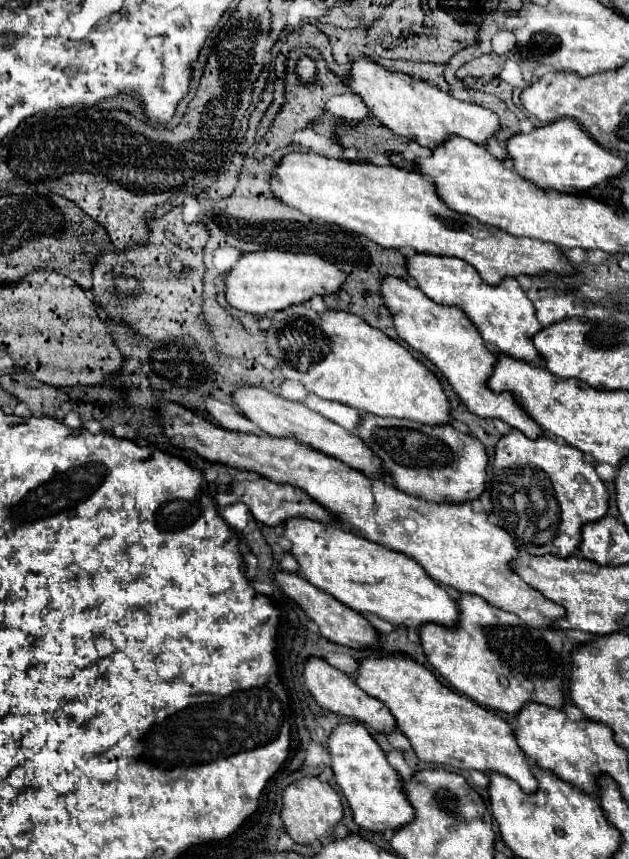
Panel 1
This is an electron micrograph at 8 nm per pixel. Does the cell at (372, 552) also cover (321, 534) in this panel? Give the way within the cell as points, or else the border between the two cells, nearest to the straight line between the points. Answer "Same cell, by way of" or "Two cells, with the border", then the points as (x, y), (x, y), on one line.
Same cell, by way of (372, 550)

